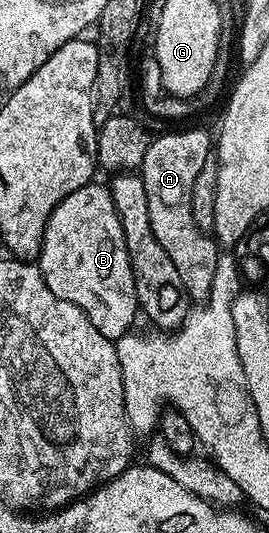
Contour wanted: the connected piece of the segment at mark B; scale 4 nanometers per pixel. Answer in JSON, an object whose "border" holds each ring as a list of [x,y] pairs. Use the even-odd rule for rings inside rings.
{"border":[[[91,182],[80,190],[68,194],[52,210],[42,250],[36,257],[44,282],[56,298],[64,298],[80,310],[104,334],[104,338],[117,341],[127,335],[139,315],[134,275],[124,240],[124,230],[112,202],[112,194],[105,183]]]}

